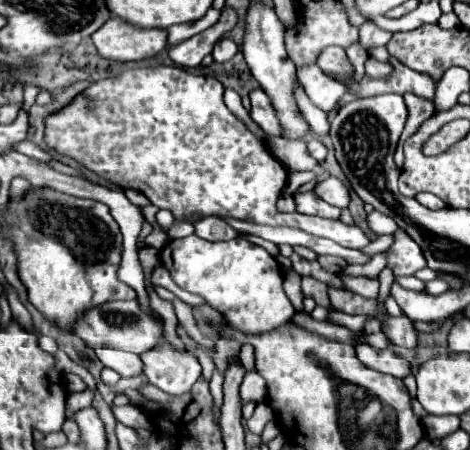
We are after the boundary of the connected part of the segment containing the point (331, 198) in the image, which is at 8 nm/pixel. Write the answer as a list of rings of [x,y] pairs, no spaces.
[[[334,176],[318,182],[312,190],[316,196],[324,198],[328,204],[332,206],[338,206],[338,208],[346,208],[348,202],[350,202],[350,194],[348,194],[348,188]]]

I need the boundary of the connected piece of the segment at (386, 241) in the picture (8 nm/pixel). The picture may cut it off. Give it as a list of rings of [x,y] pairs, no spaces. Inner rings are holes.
[[[386,234],[386,236],[378,236],[378,238],[374,238],[372,240],[372,246],[370,248],[362,248],[362,252],[366,252],[366,254],[370,254],[370,256],[374,256],[376,252],[384,252],[384,250],[388,250],[390,248],[390,244],[394,242],[394,234]]]

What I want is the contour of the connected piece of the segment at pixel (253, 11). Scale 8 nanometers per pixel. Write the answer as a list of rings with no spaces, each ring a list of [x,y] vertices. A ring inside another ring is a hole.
[[[252,4],[248,6],[248,14],[246,14],[246,36],[244,36],[244,48],[242,54],[246,58],[248,68],[252,70],[252,76],[258,80],[258,84],[262,86],[262,90],[268,94],[272,108],[276,112],[276,118],[280,120],[282,126],[282,138],[286,140],[304,140],[310,136],[310,124],[306,122],[302,110],[298,108],[294,90],[296,90],[296,64],[292,62],[292,58],[286,52],[284,46],[284,26],[278,20],[278,16],[274,14],[272,8],[264,6],[264,4]]]

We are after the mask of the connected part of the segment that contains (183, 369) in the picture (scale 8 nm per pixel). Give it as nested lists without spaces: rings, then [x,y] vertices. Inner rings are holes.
[[[168,342],[154,346],[140,358],[148,382],[170,396],[188,394],[200,378],[200,362],[190,352],[180,352]]]

